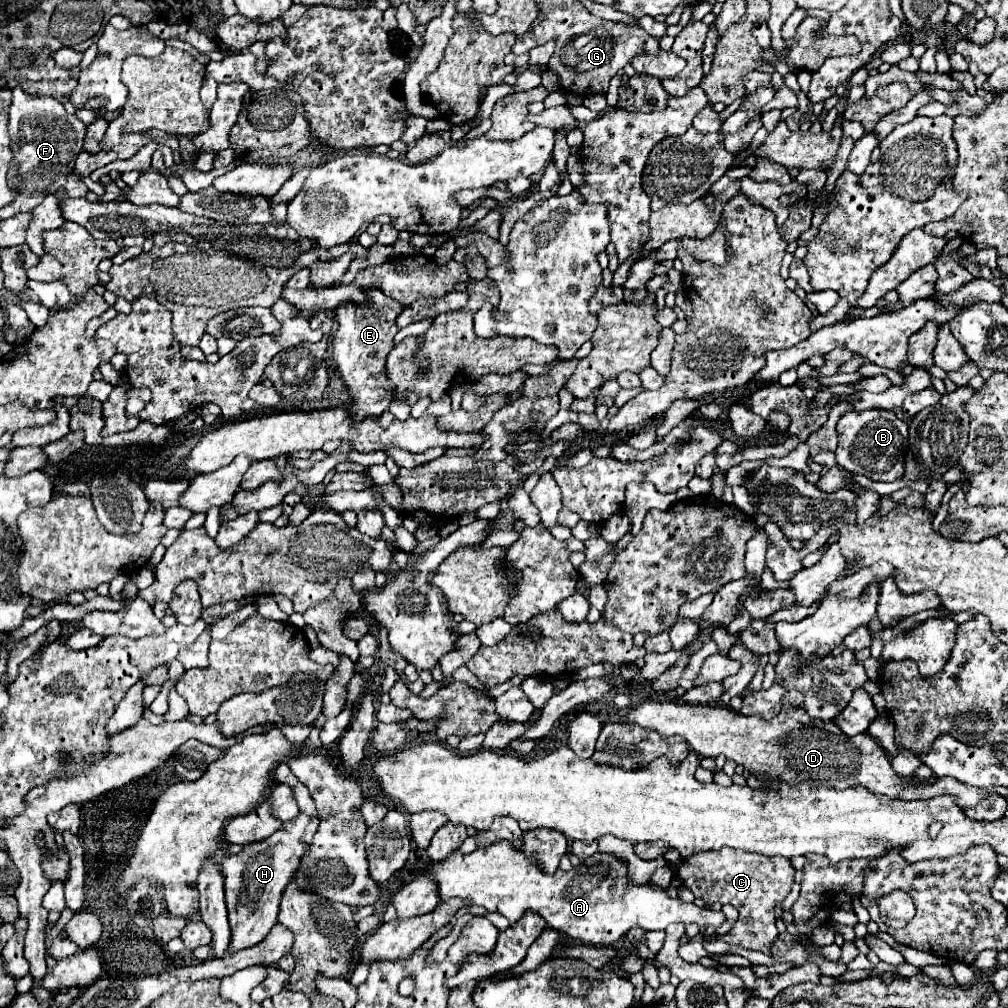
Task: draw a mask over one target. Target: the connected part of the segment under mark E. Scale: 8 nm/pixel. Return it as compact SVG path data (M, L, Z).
M371 287L365 295L365 303L341 303L335 309L337 331L333 335L333 359L347 383L347 391L351 395L351 407L357 411L355 419L365 417L367 413L379 417L387 411L393 401L395 387L387 377L387 355L393 349L393 337L399 331L395 319L403 311L403 305L387 295L383 295L377 287Z

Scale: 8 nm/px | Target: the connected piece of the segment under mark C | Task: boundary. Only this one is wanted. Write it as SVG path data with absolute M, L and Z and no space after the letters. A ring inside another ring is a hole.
M723 847L719 851L703 851L685 859L681 865L677 865L675 875L685 887L691 889L695 898L702 899L707 905L718 901L723 905L730 904L739 911L739 919L735 921L733 929L717 939L745 949L769 953L779 935L775 927L775 905L787 897L793 885L795 869L791 867L789 859L763 857L759 853Z

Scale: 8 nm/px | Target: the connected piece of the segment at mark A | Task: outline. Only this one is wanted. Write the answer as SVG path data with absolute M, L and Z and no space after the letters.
M497 841L469 855L455 851L447 861L429 865L429 871L439 883L443 901L461 897L487 911L499 911L511 923L515 923L525 909L533 909L549 923L549 929L593 945L613 945L635 927L643 931L663 931L671 923L695 923L703 931L707 927L719 927L725 921L723 911L701 909L695 903L673 899L665 889L651 887L649 883L629 883L625 861L617 861L615 855L601 851L587 857L587 865L581 863L571 871L557 869L555 875L547 875L533 857L525 857L509 841Z

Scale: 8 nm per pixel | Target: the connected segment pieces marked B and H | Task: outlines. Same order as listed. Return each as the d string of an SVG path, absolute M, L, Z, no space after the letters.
M871 409L871 411L853 411L845 413L837 423L839 433L839 445L837 445L837 463L843 465L847 471L865 475L873 481L895 481L903 477L903 457L907 449L909 439L909 425L893 411L883 409Z
M299 813L293 821L287 821L271 837L265 837L259 843L255 853L237 853L223 859L223 877L225 877L225 897L229 909L229 927L231 943L229 951L241 951L257 945L267 937L271 927L277 923L279 903L287 883L299 867L299 857L305 853L311 837L317 831L317 817Z

